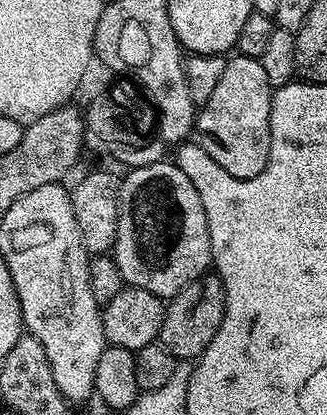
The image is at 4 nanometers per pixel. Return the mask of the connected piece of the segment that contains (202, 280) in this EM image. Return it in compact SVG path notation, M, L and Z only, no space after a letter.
M216 273L203 274L195 281L191 281L186 285L178 295L174 295L172 299L168 300L159 342L162 343L178 361L196 361L200 359L202 353L207 349L207 345L211 345L211 341L215 337L215 333L219 329L219 325L223 321L224 316L225 286L223 285L223 281Z

